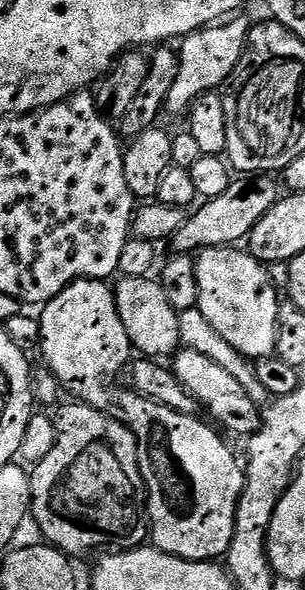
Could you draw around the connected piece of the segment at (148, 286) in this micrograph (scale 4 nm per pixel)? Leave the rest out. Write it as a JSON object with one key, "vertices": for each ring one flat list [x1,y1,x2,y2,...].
{"vertices":[[127,275,113,284,116,309,120,313,120,321,124,321,124,329,130,338,130,346,143,356,161,360,162,355,173,356,181,344,179,312,168,305,168,297,164,297,161,282,141,275]]}

